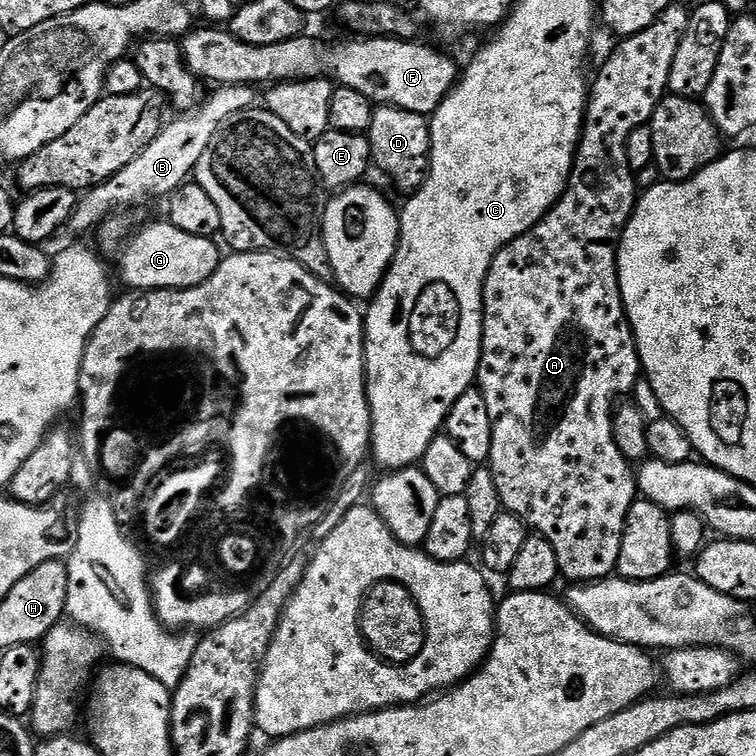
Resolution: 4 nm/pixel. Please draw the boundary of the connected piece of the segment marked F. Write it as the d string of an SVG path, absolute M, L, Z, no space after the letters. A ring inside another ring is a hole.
M200 26L193 27L192 31L182 40L182 51L184 53L184 64L186 67L196 75L201 81L207 82L209 80L212 86L223 86L226 84L246 84L249 86L271 86L273 84L283 84L290 80L330 80L335 82L339 87L349 88L350 90L359 90L361 94L366 94L366 98L370 98L372 103L377 106L387 106L389 108L401 108L402 110L410 110L414 114L422 114L426 117L431 117L432 113L436 111L436 107L448 97L453 86L458 79L458 68L456 72L456 64L444 52L439 52L436 48L427 48L426 45L420 44L416 40L394 40L390 36L373 36L371 38L354 38L350 44L323 44L320 40L315 40L309 34L301 34L290 38L286 42L274 42L274 46L254 46L250 42L242 42L238 37L233 36L231 31L222 29L220 26L208 26L212 28L200 28Z

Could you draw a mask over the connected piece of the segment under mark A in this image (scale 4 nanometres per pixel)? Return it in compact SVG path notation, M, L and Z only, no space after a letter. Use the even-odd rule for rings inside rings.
M673 2L646 30L633 36L623 37L620 45L609 54L600 68L596 80L591 81L588 94L588 108L584 112L584 129L580 131L580 145L576 148L576 162L572 165L572 176L568 180L559 202L538 221L529 232L514 238L494 258L490 270L484 279L484 325L482 326L482 342L480 343L480 361L474 381L480 389L482 398L486 398L486 407L492 423L492 441L490 442L490 458L487 467L492 469L494 486L498 486L498 498L503 511L513 512L537 536L544 536L550 546L554 546L554 554L558 554L558 566L561 577L568 582L591 582L605 579L616 571L618 554L622 550L622 534L626 526L628 511L638 499L638 476L630 469L629 460L618 450L618 442L614 442L612 414L614 405L627 394L635 393L636 385L641 383L642 369L640 356L636 353L636 340L632 337L632 327L628 324L628 315L624 313L624 303L620 293L620 275L616 269L616 249L628 220L636 209L638 189L636 178L626 162L626 138L636 128L642 128L652 119L658 102L668 92L668 75L670 66L674 66L674 54L678 51L678 42L690 22L692 13L689 5Z

